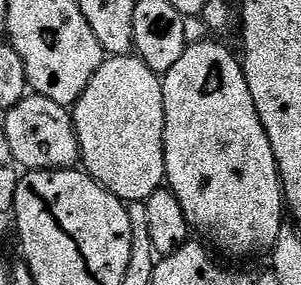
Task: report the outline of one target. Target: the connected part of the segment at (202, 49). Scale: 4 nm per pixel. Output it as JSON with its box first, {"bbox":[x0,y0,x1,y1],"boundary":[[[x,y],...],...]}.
{"bbox":[162,40,284,258],"boundary":[[[203,40],[187,45],[184,56],[168,68],[162,78],[162,95],[164,96],[164,160],[166,161],[165,185],[180,200],[180,208],[184,208],[184,216],[188,224],[198,233],[203,234],[203,239],[211,238],[214,241],[215,251],[223,250],[234,258],[246,258],[249,254],[262,254],[273,251],[280,232],[284,229],[282,210],[284,214],[284,195],[282,192],[282,177],[278,175],[276,156],[272,152],[272,144],[268,140],[268,132],[264,132],[264,124],[260,120],[260,112],[256,112],[256,104],[252,100],[252,92],[248,92],[248,80],[242,71],[242,63],[237,53],[233,54],[226,46],[217,46],[214,42]]]}

